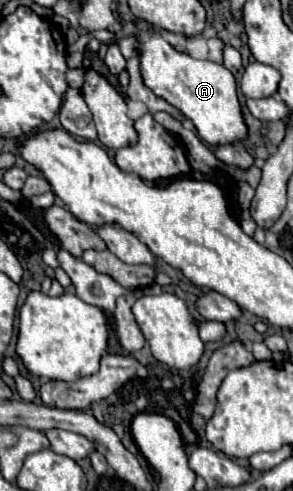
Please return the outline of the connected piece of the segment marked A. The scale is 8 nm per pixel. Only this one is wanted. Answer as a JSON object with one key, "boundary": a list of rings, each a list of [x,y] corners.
{"boundary":[[[142,31],[138,35],[136,49],[140,51],[140,71],[144,83],[172,107],[182,111],[194,123],[204,143],[216,149],[220,145],[242,143],[248,137],[248,127],[236,97],[236,81],[224,65],[178,53],[170,43],[152,31]]]}

